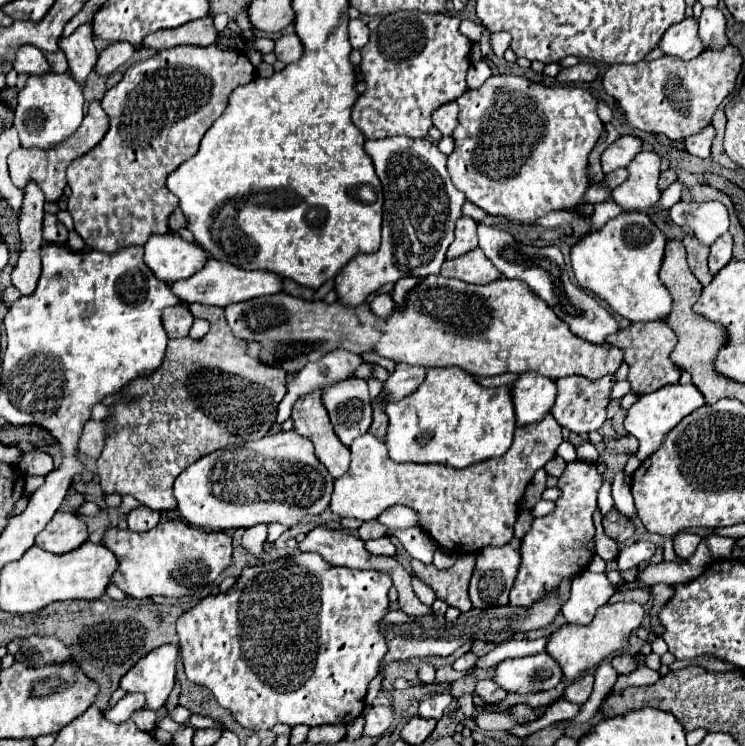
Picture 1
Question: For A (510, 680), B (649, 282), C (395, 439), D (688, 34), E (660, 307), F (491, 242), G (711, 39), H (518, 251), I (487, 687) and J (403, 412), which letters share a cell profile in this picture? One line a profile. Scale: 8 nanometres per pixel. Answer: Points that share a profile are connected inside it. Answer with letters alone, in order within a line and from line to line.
A
B E
C J
D
F H
G
I

